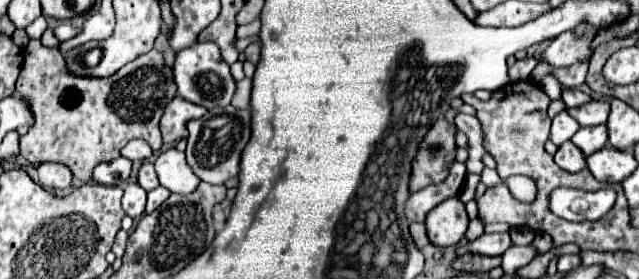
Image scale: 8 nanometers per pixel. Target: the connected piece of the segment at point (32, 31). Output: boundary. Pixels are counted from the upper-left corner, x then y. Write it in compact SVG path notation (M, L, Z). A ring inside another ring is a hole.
M40 16L38 20L34 20L28 28L26 28L26 33L30 38L34 38L34 40L40 40L40 36L44 34L44 30L48 28L48 24L46 24L46 20L44 20L44 16Z

